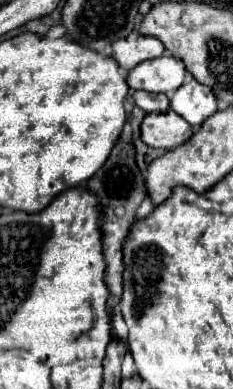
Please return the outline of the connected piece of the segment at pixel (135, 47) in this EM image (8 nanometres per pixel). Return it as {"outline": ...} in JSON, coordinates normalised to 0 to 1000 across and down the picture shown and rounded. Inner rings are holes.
{"outline":[[[558,87],[549,98],[481,113],[481,149],[506,159],[515,175],[567,180],[584,165],[618,154],[652,154],[704,139],[704,118],[670,98],[635,98],[609,87]]]}

